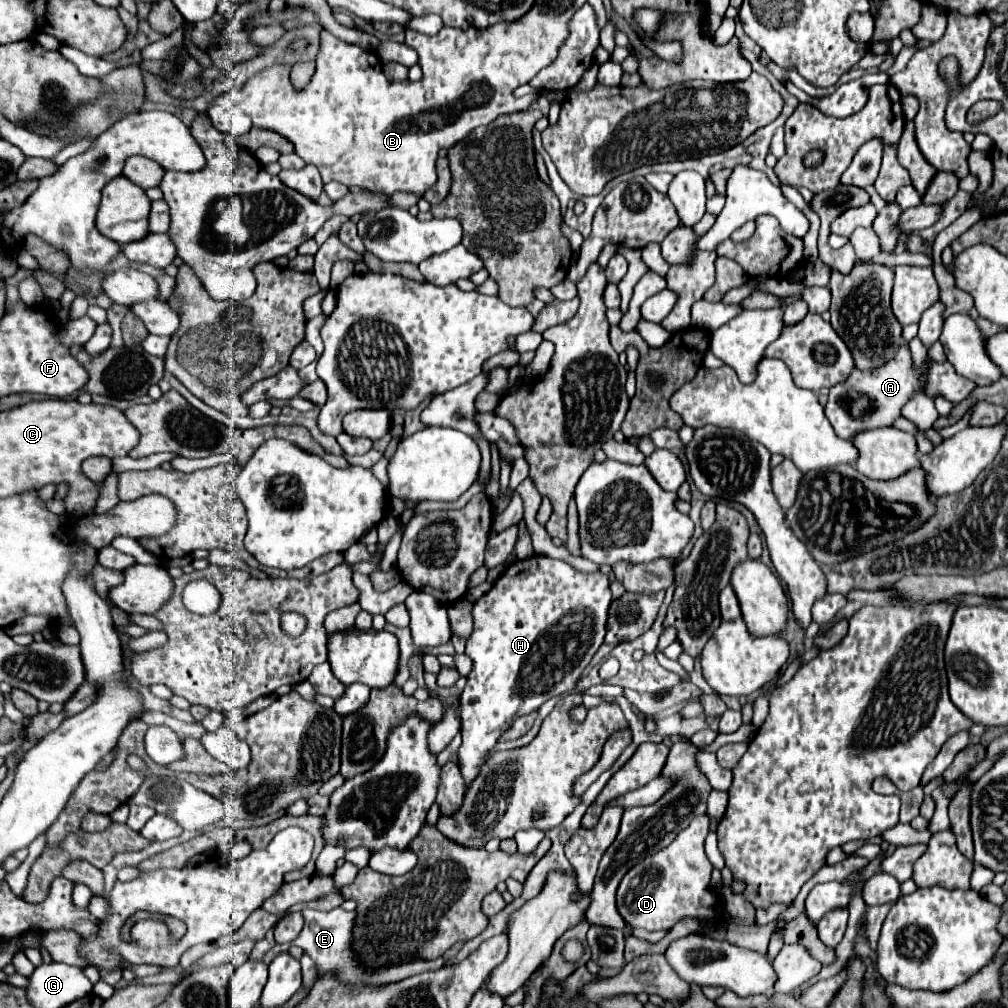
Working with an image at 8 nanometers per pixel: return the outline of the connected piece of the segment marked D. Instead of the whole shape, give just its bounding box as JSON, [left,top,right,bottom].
[616,814,722,932]

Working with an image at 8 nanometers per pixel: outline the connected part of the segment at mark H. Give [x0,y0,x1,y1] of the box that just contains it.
[458,554,608,784]

